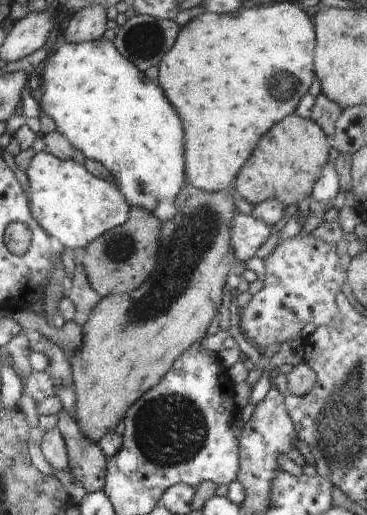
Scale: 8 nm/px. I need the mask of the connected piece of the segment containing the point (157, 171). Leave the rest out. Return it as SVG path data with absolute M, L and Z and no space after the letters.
M98 40L72 44L61 41L46 58L41 77L44 92L39 108L53 121L56 131L78 148L86 159L100 162L114 177L115 184L131 206L153 211L162 198L174 198L184 186L184 127L176 109L152 80L124 56L113 41Z

